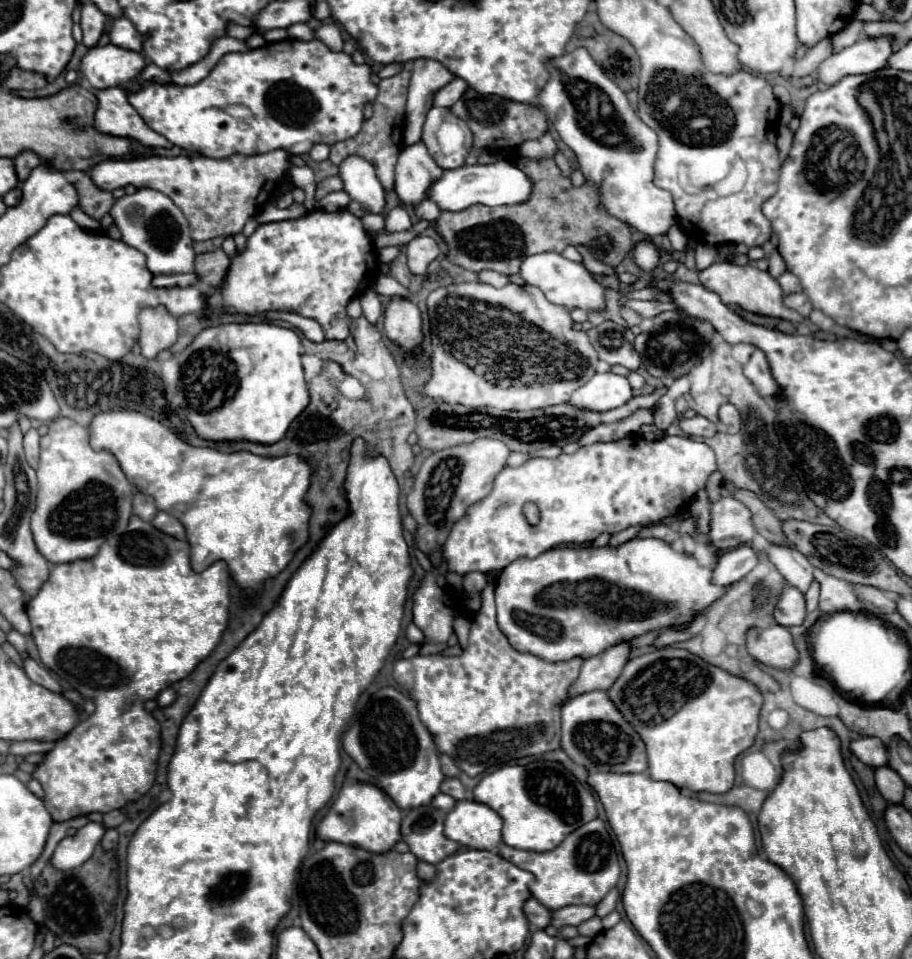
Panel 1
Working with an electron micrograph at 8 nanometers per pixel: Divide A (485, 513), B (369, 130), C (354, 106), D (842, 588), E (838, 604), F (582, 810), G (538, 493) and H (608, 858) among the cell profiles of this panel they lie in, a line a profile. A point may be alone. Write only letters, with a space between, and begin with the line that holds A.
A G
B
C
D E
F
H

